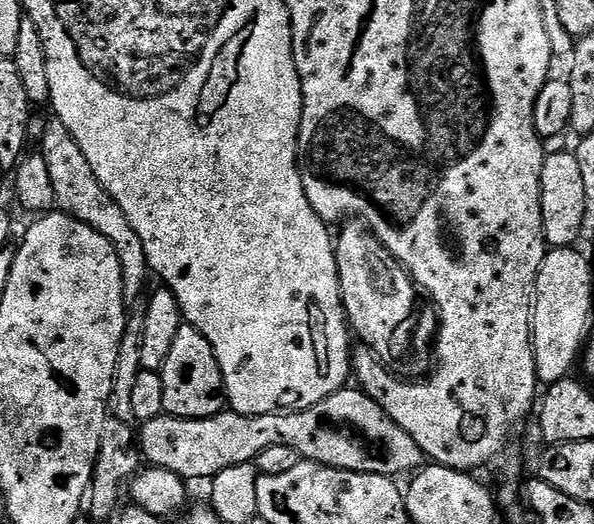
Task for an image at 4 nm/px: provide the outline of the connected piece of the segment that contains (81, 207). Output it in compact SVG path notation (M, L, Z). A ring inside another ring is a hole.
M58 119L47 121L47 130L41 142L41 152L45 164L49 167L56 206L62 212L70 214L71 217L101 232L101 235L105 235L113 243L122 267L123 302L129 307L134 306L138 302L136 300L144 296L143 289L149 275L141 239L129 225L121 207L116 205L116 201L108 195L105 187L101 187L97 175L93 175L93 167L89 167L89 159L81 155L81 147L77 147L77 139L73 139L71 132Z

